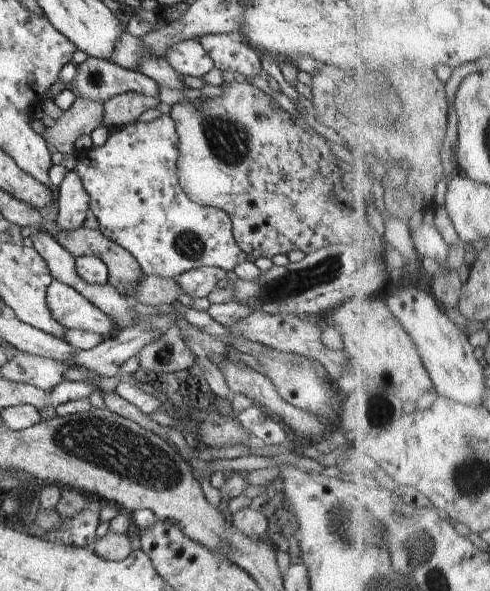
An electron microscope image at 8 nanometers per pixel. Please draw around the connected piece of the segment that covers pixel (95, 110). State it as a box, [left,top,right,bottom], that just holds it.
[43,96,104,157]

